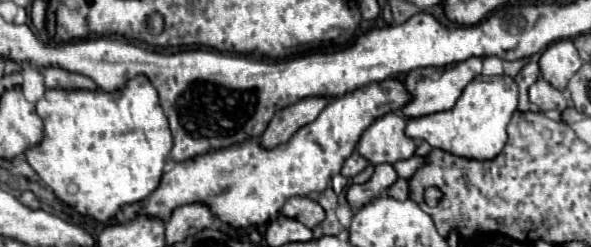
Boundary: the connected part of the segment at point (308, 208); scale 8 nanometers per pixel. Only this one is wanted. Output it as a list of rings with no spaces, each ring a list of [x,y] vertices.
[[[291,197],[283,205],[281,213],[289,219],[301,221],[309,229],[313,229],[315,225],[319,225],[325,219],[325,211],[321,209],[321,205],[317,205],[317,201],[309,197]]]

